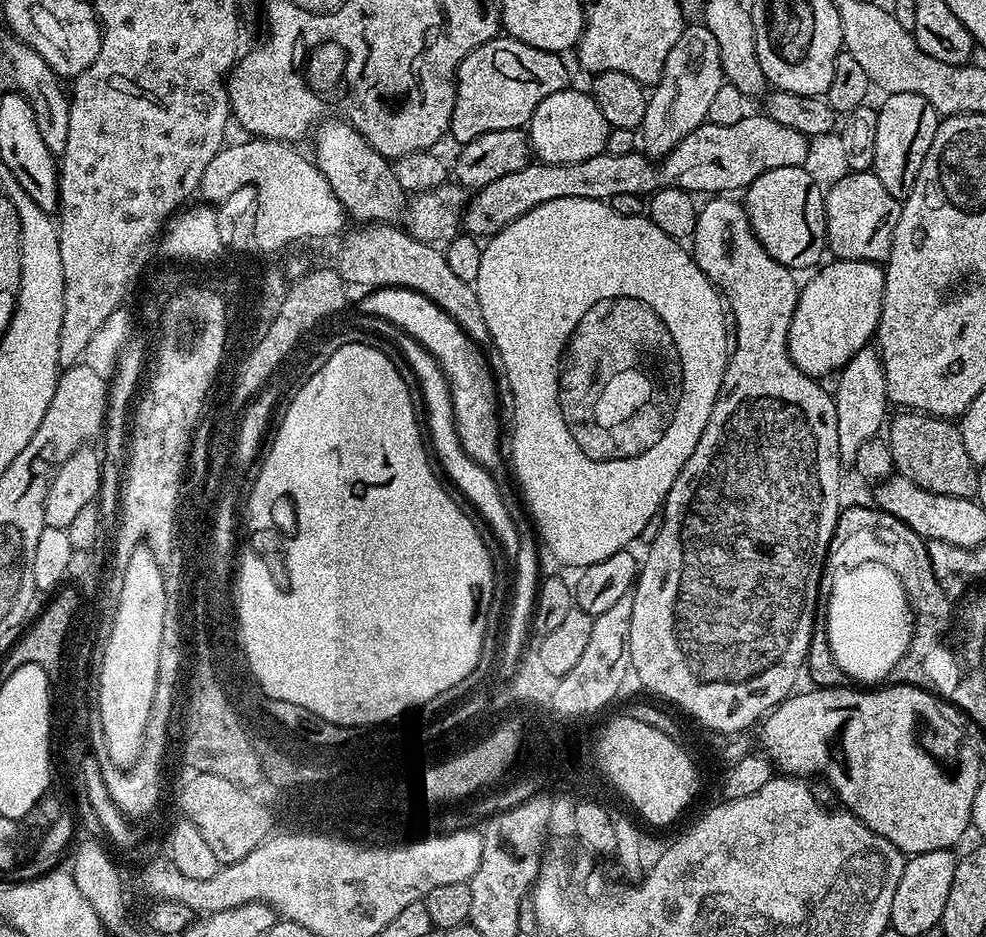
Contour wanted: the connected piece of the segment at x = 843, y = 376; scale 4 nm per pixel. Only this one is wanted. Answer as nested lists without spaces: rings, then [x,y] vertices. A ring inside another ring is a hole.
[[[872,346],[858,350],[858,354],[854,354],[854,358],[850,358],[850,362],[846,362],[840,369],[835,380],[834,399],[838,418],[840,462],[841,465],[852,466],[862,444],[881,435],[886,424],[886,417],[889,415],[888,387],[879,351]]]

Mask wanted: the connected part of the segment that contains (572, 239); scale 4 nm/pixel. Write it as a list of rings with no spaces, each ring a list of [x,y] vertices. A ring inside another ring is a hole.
[[[554,198],[554,202],[542,202],[542,206],[534,206],[522,218],[506,225],[501,232],[496,233],[483,245],[484,253],[482,254],[482,263],[478,265],[478,278],[475,282],[476,293],[478,294],[478,306],[482,306],[482,318],[486,318],[486,330],[490,330],[492,347],[502,354],[502,366],[506,366],[506,374],[510,378],[510,390],[512,391],[512,468],[516,471],[516,480],[520,483],[523,503],[530,513],[531,523],[538,533],[539,539],[546,547],[552,551],[552,556],[560,564],[565,564],[568,568],[583,570],[591,566],[594,562],[602,562],[602,558],[610,558],[610,554],[625,551],[630,542],[637,539],[639,532],[648,523],[656,512],[661,511],[664,506],[664,500],[668,496],[670,486],[674,486],[674,478],[686,466],[686,458],[694,454],[694,446],[698,446],[698,438],[702,438],[702,430],[706,430],[706,422],[714,410],[716,401],[720,399],[722,393],[722,378],[728,365],[730,355],[730,320],[726,315],[726,304],[722,299],[715,284],[709,280],[707,274],[696,264],[696,259],[692,257],[691,251],[681,241],[670,238],[654,226],[654,222],[649,220],[647,215],[643,216],[623,216],[612,209],[611,203],[602,200],[587,200],[586,198]],[[660,336],[680,336],[684,340],[656,340]]]

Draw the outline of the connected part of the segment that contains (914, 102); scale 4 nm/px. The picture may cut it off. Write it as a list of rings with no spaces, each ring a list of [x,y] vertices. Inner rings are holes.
[[[888,94],[883,99],[878,104],[878,135],[874,138],[871,171],[875,172],[878,182],[890,190],[892,197],[902,202],[910,190],[914,190],[918,170],[922,170],[922,162],[926,162],[930,142],[934,142],[942,117],[918,94]]]

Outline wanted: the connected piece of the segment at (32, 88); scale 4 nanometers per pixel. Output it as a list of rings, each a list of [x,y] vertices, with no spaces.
[[[5,35],[4,40],[4,56],[8,59],[8,64],[12,67],[12,76],[16,79],[15,87],[21,96],[25,96],[30,102],[30,110],[34,110],[34,120],[38,122],[38,130],[42,134],[42,142],[46,142],[46,150],[50,150],[53,156],[63,157],[66,150],[66,137],[70,135],[70,96],[62,85],[61,77],[56,75],[54,69],[48,65],[46,58],[42,58],[42,54],[38,54],[38,50],[34,50],[29,44],[24,44],[17,40],[15,36]]]

